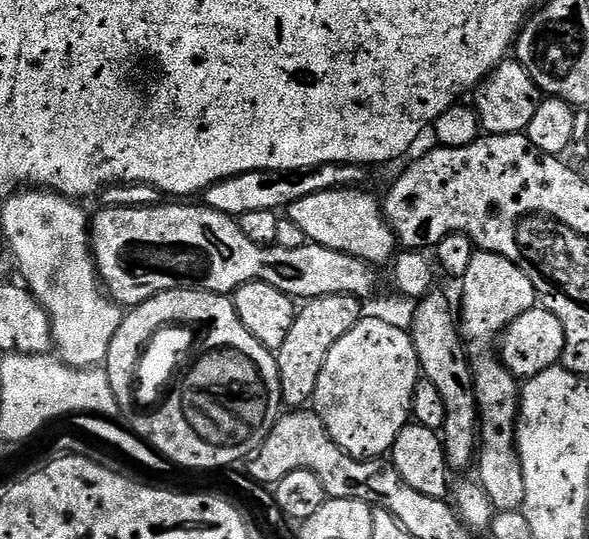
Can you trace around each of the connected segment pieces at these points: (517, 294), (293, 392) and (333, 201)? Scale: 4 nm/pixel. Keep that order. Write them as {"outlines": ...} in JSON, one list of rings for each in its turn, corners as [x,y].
{"outlines":[[[[477,251],[462,278],[464,289],[458,300],[458,327],[472,365],[476,415],[478,417],[478,455],[474,472],[482,490],[496,512],[519,512],[526,498],[526,478],[516,449],[516,417],[520,415],[520,389],[513,376],[494,355],[494,341],[526,310],[537,307],[534,282],[506,258],[493,252]]],[[[326,294],[307,301],[297,311],[294,326],[290,326],[290,335],[274,353],[280,379],[280,398],[289,409],[300,410],[311,405],[314,386],[318,386],[318,374],[322,374],[322,365],[330,346],[346,334],[365,315],[361,297],[351,294]]],[[[356,186],[335,188],[310,194],[310,198],[298,198],[298,202],[288,205],[287,219],[302,229],[305,241],[345,252],[373,266],[387,265],[397,251],[398,241],[384,218],[381,201],[375,200],[368,192],[360,191],[364,190]]]]}

